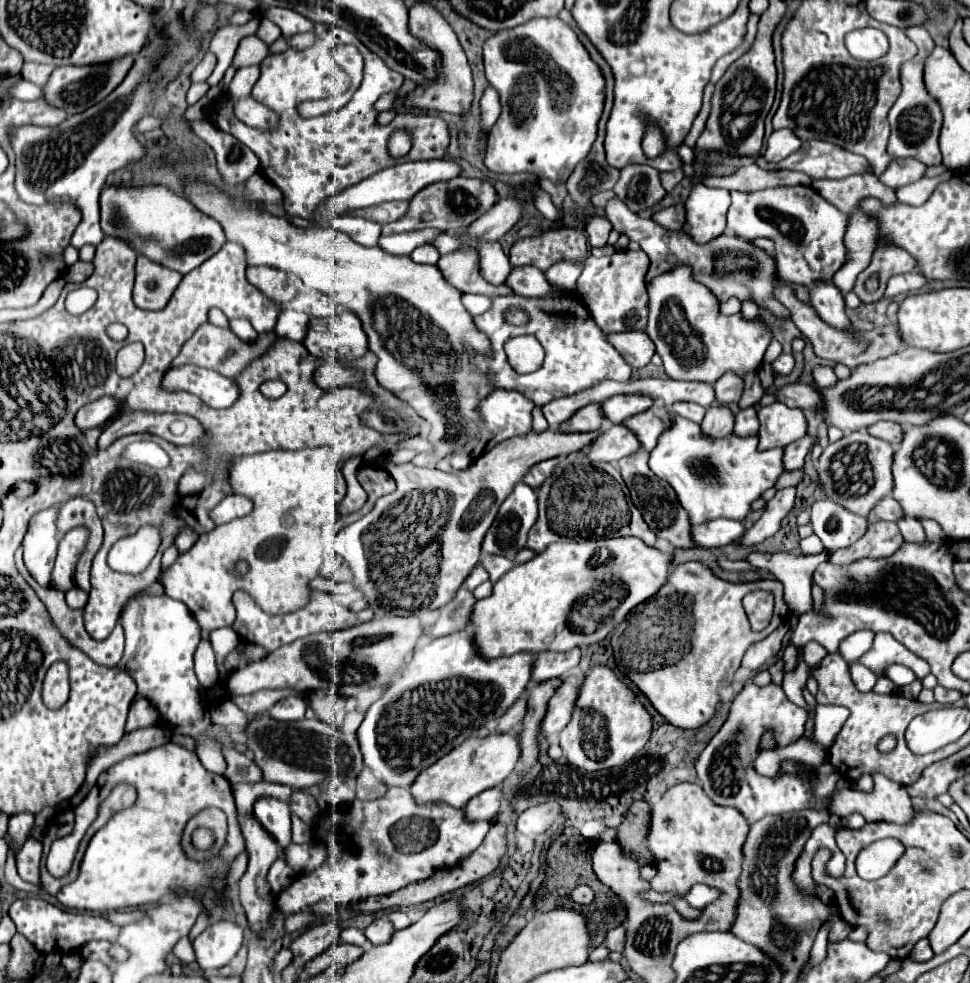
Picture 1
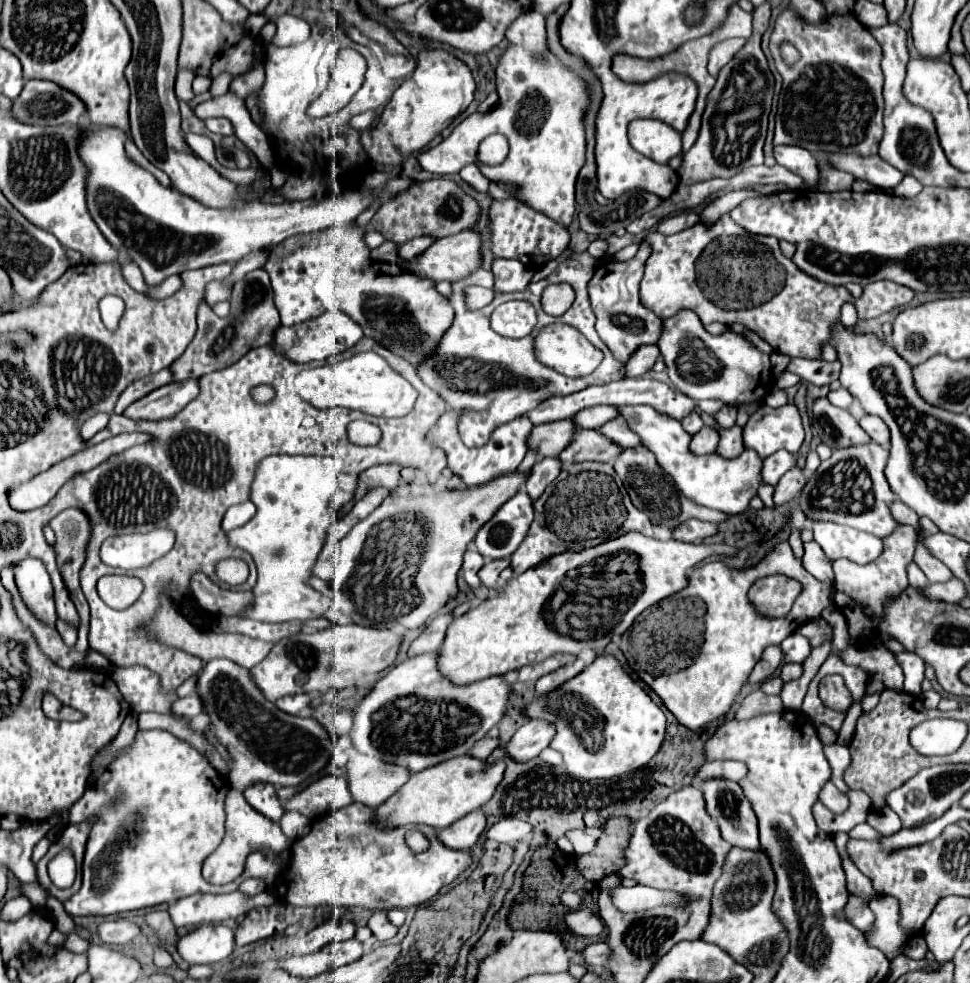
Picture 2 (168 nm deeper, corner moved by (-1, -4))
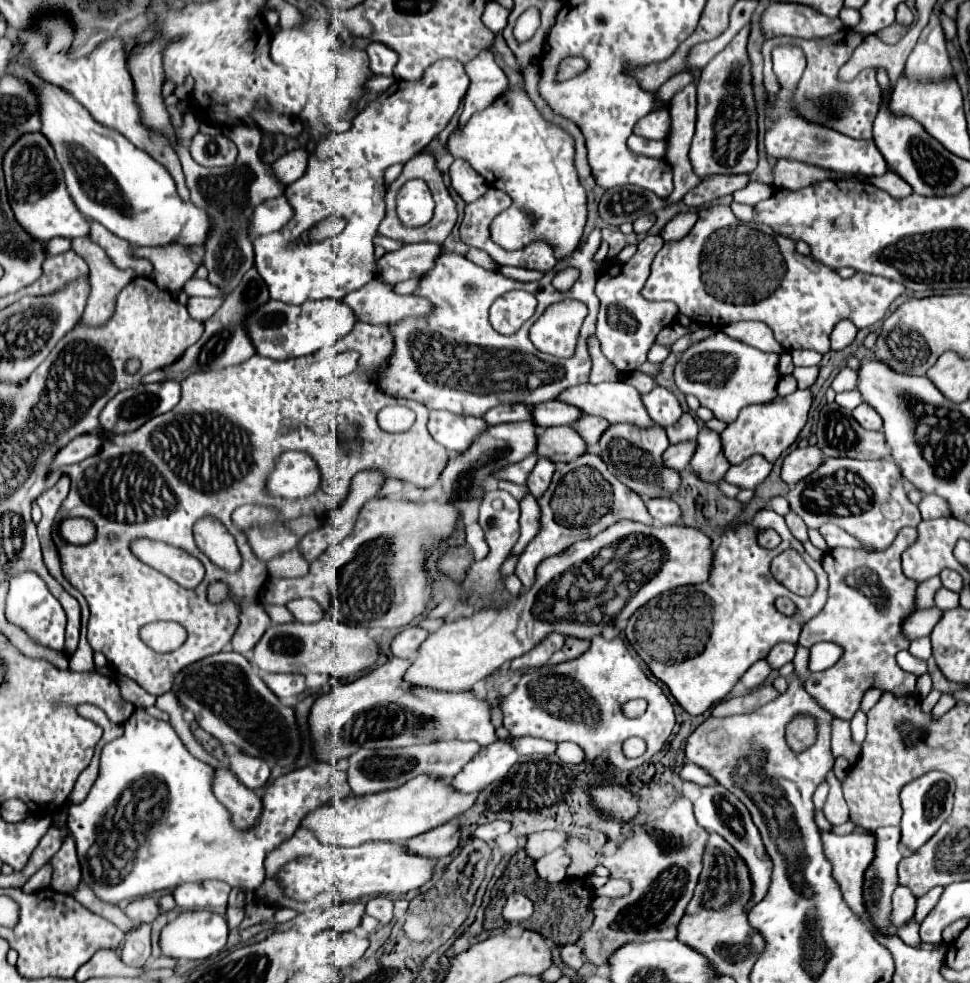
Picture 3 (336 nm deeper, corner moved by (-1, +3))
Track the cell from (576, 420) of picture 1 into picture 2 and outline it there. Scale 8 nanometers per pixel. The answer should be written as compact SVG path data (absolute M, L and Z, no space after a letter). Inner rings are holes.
M571 419L535 425L531 429L531 439L527 439L527 445L541 457L557 457L569 445L573 433L575 423Z

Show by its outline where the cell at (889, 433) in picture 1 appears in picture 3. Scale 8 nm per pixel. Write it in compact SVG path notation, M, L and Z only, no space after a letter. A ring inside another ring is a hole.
M859 404L859 406L853 410L853 416L855 416L855 420L859 420L859 424L863 424L863 428L867 428L867 430L881 430L881 428L883 428L881 416L879 416L869 404Z

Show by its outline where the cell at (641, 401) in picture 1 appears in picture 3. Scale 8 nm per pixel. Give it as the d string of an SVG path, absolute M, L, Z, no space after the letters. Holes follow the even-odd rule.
M551 400L551 402L543 402L539 404L539 408L535 408L535 424L543 424L543 428L549 426L575 426L577 420L581 418L581 410L575 408L573 404L561 402L561 400Z

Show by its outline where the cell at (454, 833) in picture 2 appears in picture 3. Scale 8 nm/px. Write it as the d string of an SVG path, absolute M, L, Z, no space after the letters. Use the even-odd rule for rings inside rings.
M451 820L439 828L433 828L431 832L407 840L405 846L415 854L441 858L451 854L459 846L459 840L461 840L461 826L457 820Z

